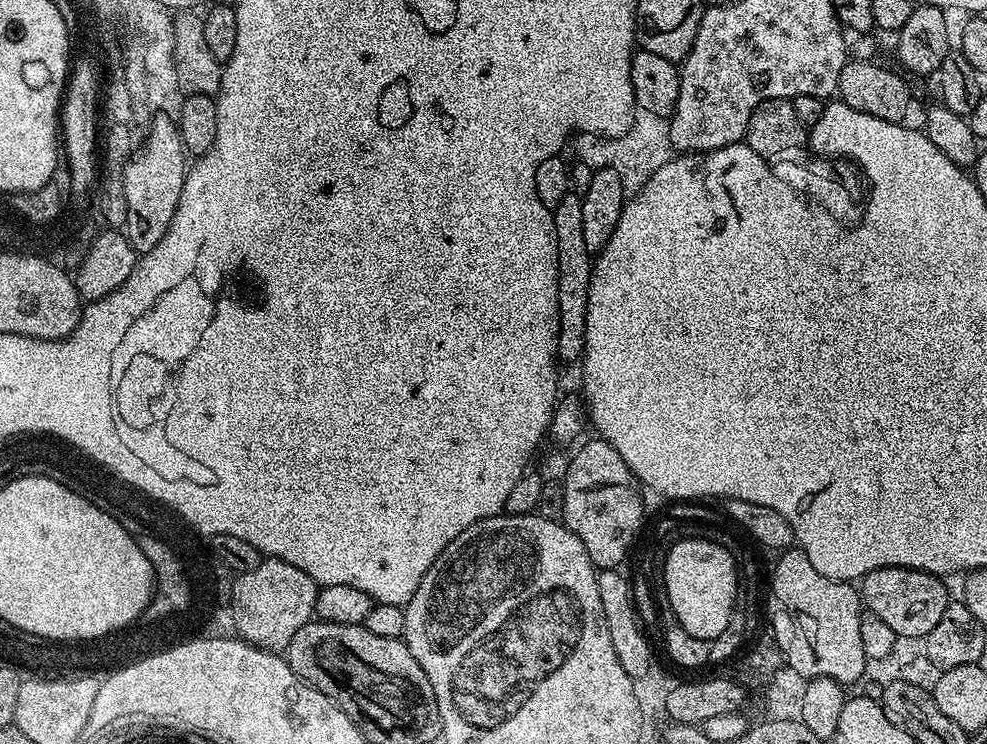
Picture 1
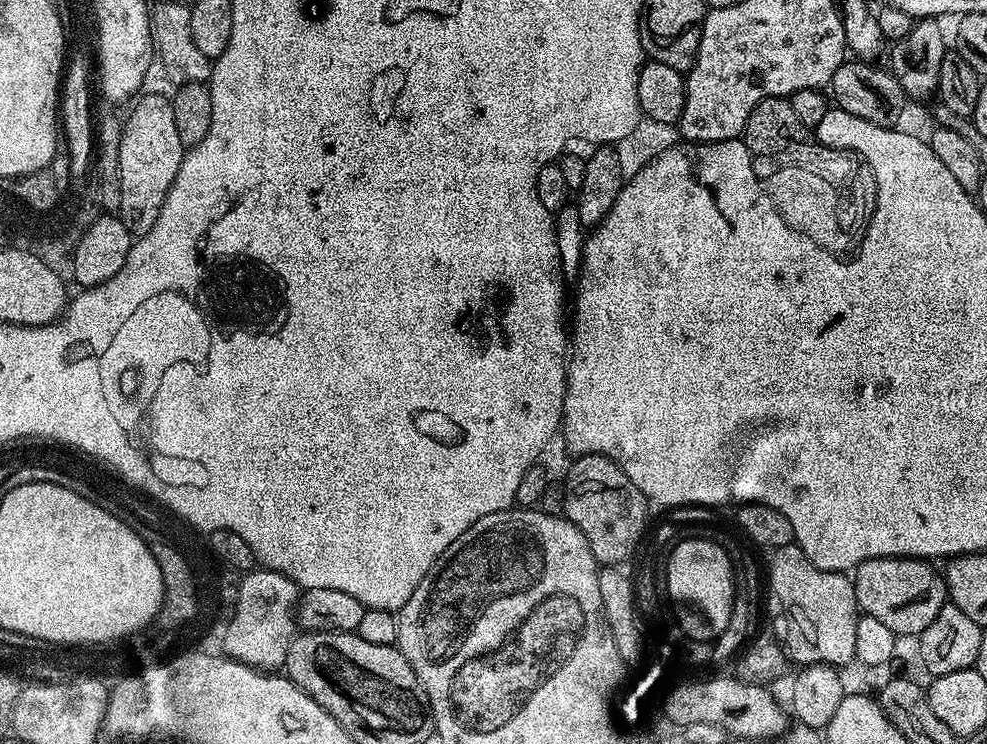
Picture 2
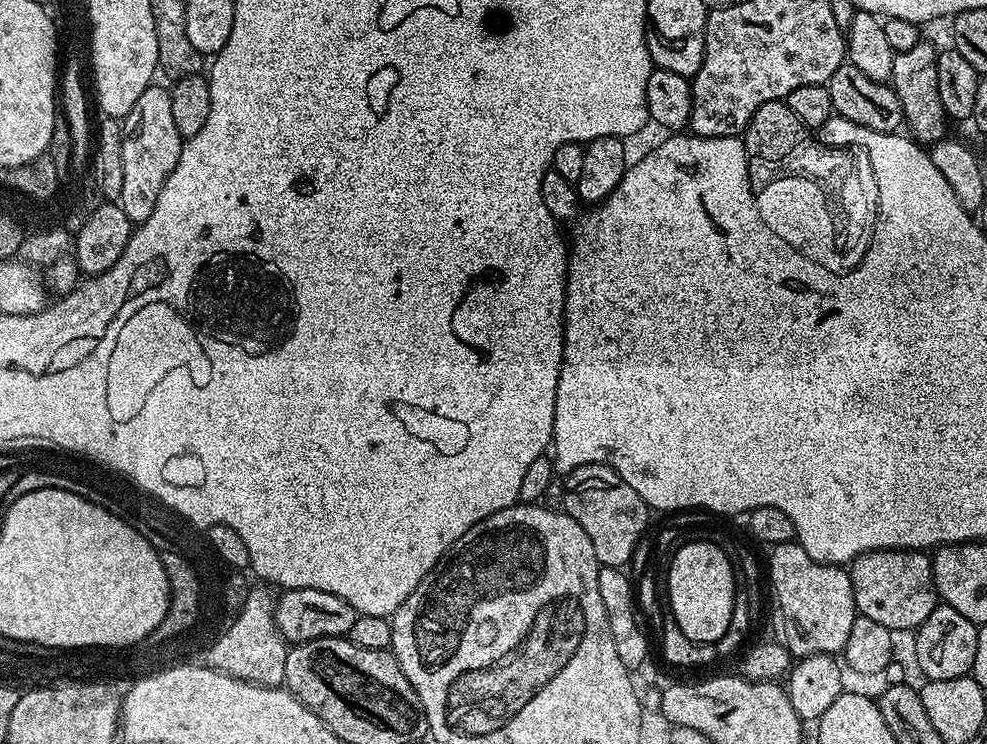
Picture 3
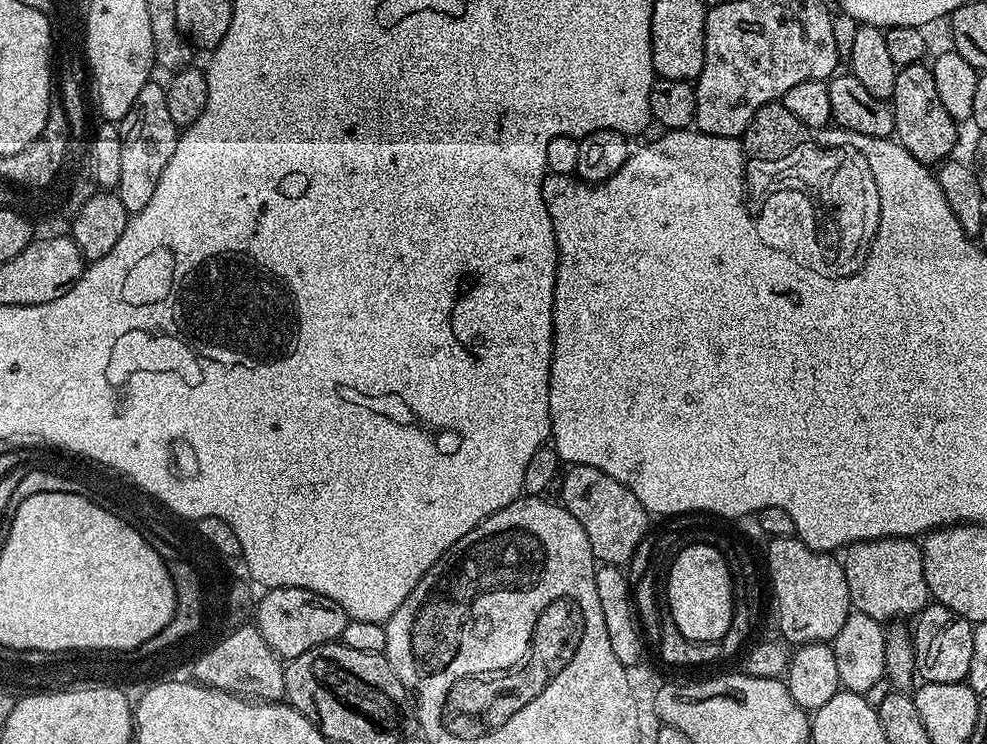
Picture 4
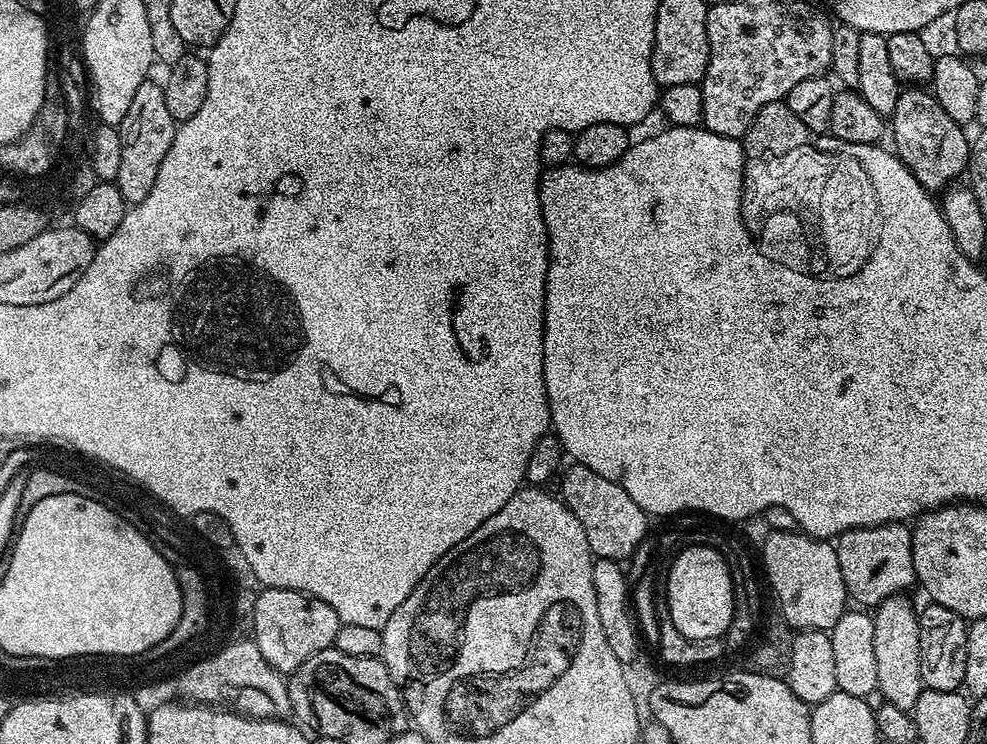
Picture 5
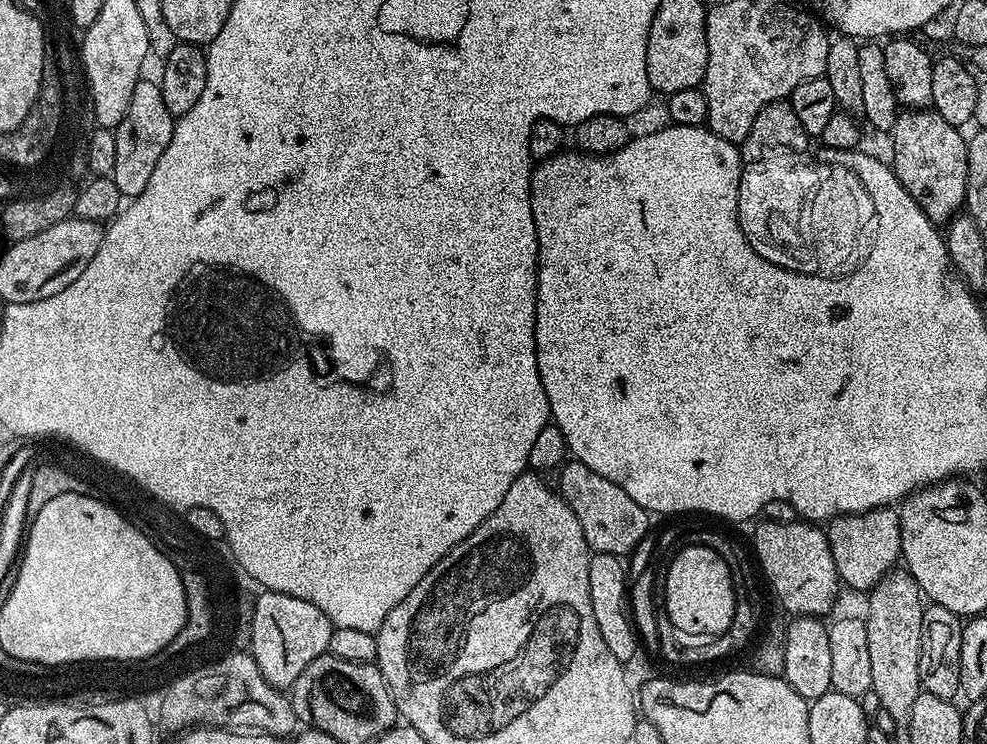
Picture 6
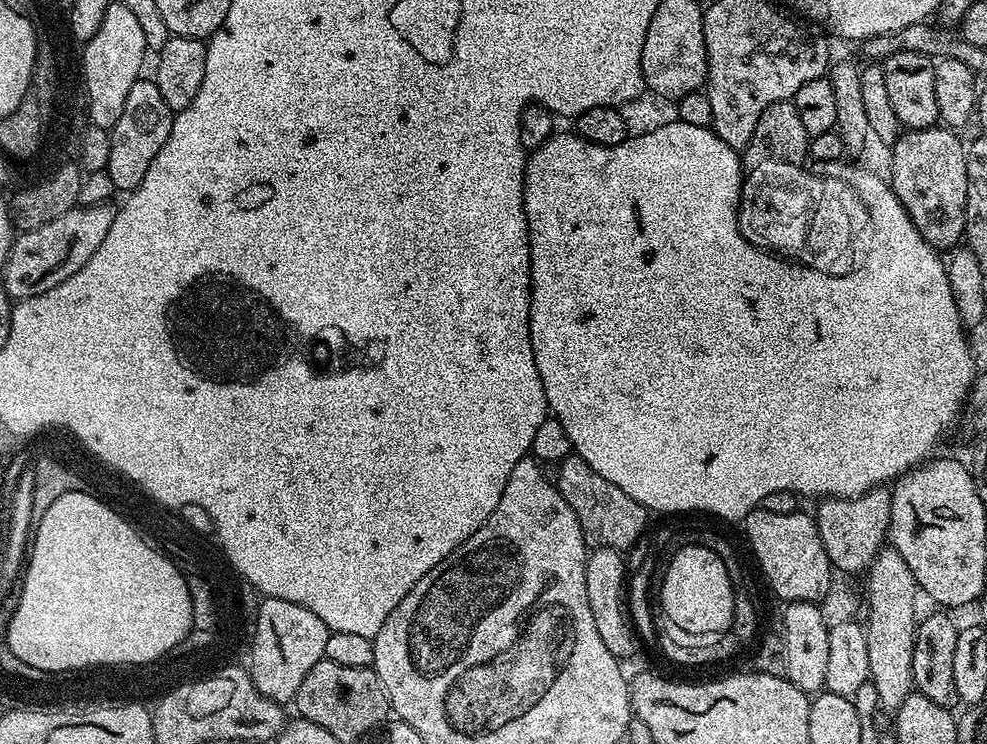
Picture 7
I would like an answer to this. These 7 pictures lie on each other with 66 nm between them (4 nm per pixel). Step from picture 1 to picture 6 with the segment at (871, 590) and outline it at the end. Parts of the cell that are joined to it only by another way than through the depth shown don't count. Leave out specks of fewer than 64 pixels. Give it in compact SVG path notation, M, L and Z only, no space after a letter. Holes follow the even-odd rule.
M895 507L875 508L872 512L865 512L859 516L838 516L827 525L826 531L830 542L830 554L834 554L834 566L845 589L853 588L856 592L868 594L888 572L897 567L901 559L900 514Z

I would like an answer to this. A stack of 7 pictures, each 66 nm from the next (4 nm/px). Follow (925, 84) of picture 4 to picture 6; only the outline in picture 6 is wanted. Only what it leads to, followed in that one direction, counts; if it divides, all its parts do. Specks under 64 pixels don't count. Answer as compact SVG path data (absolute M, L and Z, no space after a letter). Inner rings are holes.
M904 110L896 118L896 125L892 127L892 173L902 182L905 190L922 206L926 218L930 218L937 226L947 225L953 216L965 207L964 195L968 185L968 140L961 129L950 126L942 114L934 110Z

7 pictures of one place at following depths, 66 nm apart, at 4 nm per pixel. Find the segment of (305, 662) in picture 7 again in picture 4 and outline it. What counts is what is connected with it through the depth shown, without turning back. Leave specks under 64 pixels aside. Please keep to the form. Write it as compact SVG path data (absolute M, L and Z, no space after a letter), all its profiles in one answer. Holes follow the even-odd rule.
M269 588L265 596L255 601L254 626L259 629L273 652L285 661L298 658L298 654L306 654L306 650L314 650L314 646L322 646L339 641L342 630L348 625L348 615L328 602L321 602L322 597L310 590L301 588Z

